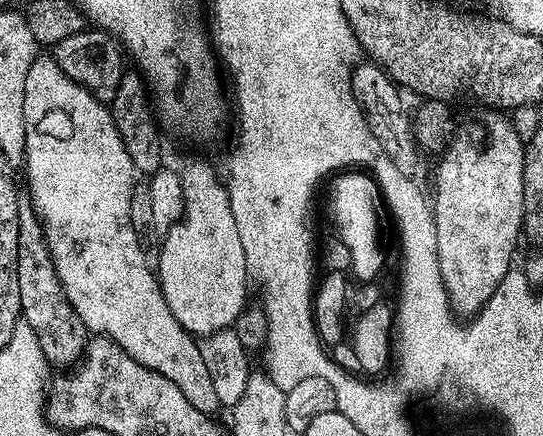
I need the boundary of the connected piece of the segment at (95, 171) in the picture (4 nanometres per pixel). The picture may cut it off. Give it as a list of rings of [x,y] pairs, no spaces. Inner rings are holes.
[[[37,55],[36,60],[30,66],[30,72],[26,74],[24,159],[22,164],[23,167],[28,167],[28,192],[32,195],[30,203],[35,208],[36,215],[40,217],[40,223],[44,225],[44,237],[48,243],[50,258],[54,264],[58,282],[62,282],[62,286],[66,290],[66,298],[70,298],[70,306],[74,306],[78,318],[82,318],[82,322],[89,333],[105,336],[114,342],[118,342],[118,346],[122,346],[122,350],[126,350],[126,354],[130,354],[130,358],[134,358],[134,362],[162,374],[162,378],[170,378],[170,382],[174,382],[174,386],[178,386],[178,390],[182,390],[182,394],[186,396],[186,402],[190,402],[190,406],[209,414],[216,414],[216,411],[221,411],[222,405],[218,402],[218,394],[214,394],[214,385],[211,382],[210,374],[206,370],[206,361],[202,358],[202,350],[197,337],[187,332],[178,320],[170,314],[169,307],[165,304],[165,298],[160,292],[160,282],[153,265],[150,260],[148,264],[143,250],[140,249],[140,240],[136,237],[139,236],[138,229],[130,222],[130,198],[134,191],[134,183],[132,184],[134,169],[130,162],[130,154],[126,154],[126,146],[122,146],[122,138],[118,138],[118,126],[114,126],[111,107],[103,104],[98,98],[91,96],[78,82],[74,82],[74,78],[70,78],[56,65],[55,59],[51,55]]]

